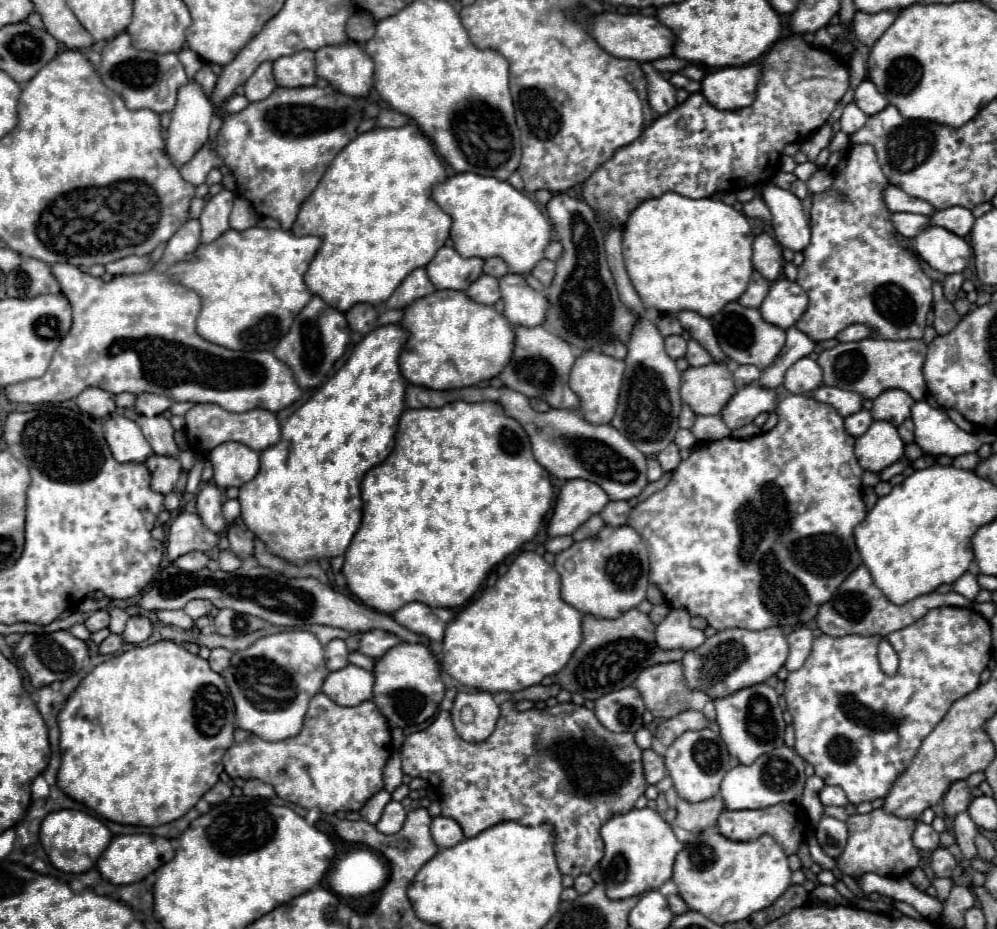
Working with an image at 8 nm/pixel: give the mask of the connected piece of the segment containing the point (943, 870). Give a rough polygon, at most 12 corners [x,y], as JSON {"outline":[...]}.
{"outline":[[948,848],[932,852],[938,878],[952,878],[956,860]]}

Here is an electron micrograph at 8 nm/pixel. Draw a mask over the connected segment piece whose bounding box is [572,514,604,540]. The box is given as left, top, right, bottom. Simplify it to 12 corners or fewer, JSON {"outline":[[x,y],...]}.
{"outline":[[596,514],[588,518],[574,534],[574,540],[598,534],[604,520]]}

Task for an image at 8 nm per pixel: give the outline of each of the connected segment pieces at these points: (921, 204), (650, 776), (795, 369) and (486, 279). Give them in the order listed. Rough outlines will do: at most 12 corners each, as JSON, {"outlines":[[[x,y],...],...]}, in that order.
{"outlines":[[[898,186],[884,192],[890,212],[936,212],[926,200],[908,196]],[[644,750],[648,784],[658,784],[668,774],[664,756]],[[800,358],[784,374],[792,394],[810,394],[822,386],[822,368]],[[482,274],[466,294],[486,306],[500,298],[498,278]]]}

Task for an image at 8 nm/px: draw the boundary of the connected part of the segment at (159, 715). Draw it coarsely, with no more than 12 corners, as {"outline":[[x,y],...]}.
{"outline":[[160,640],[58,714],[58,786],[162,826],[218,782],[234,702]]}

